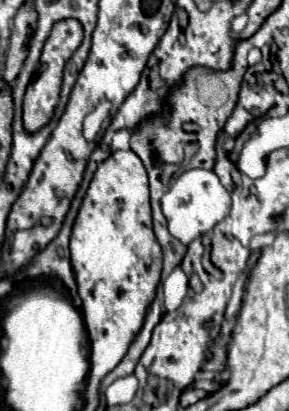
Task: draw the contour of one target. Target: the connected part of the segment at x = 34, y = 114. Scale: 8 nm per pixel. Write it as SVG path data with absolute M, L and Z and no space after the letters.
M67 18L67 20L59 20L47 42L45 42L45 48L43 48L43 54L41 54L41 68L35 76L35 80L27 86L27 92L25 92L25 100L23 100L23 126L27 132L37 132L39 128L43 128L51 116L53 116L53 110L55 110L55 104L59 102L59 92L61 92L61 76L63 76L63 68L65 68L65 62L71 58L71 54L79 48L83 40L83 26L79 24L79 20L73 20L73 18Z

